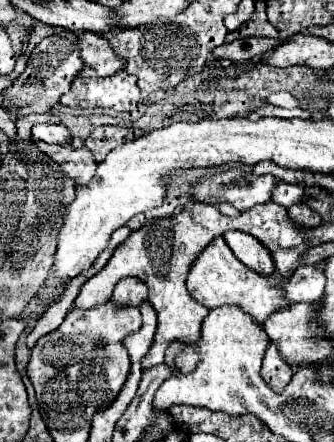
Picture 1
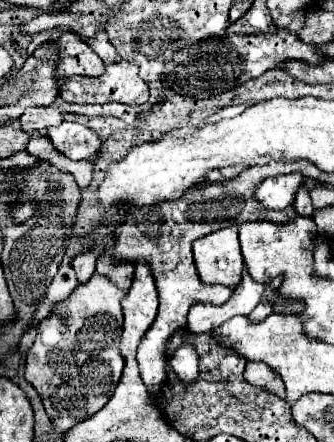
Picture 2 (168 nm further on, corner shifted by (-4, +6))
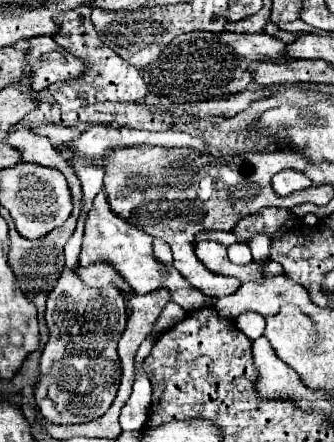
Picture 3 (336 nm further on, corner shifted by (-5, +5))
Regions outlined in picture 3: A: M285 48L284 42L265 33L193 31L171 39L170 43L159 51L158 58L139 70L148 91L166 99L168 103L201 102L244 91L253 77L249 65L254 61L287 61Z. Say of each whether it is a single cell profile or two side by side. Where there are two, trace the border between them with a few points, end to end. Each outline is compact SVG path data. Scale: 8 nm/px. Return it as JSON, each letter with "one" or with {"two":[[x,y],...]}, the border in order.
{"A":"one"}

